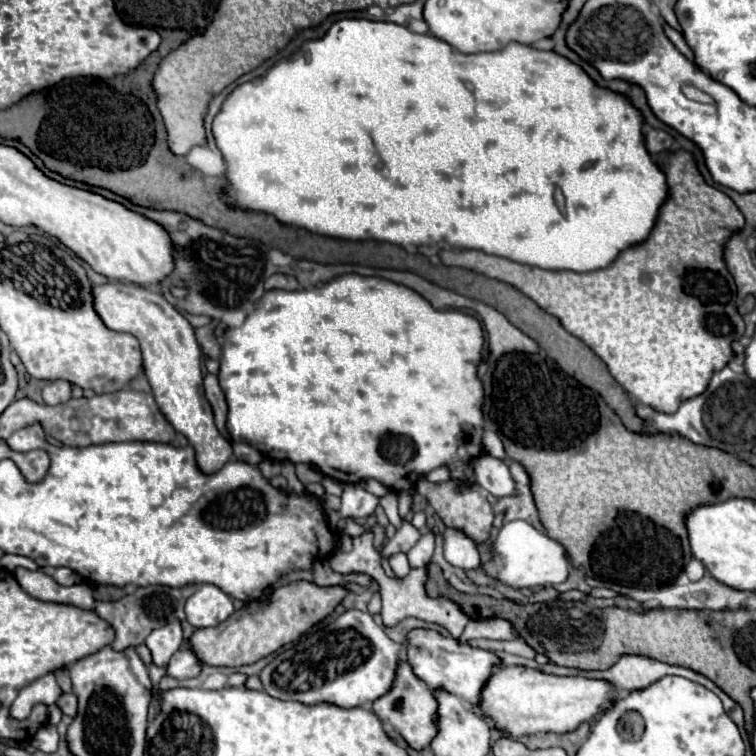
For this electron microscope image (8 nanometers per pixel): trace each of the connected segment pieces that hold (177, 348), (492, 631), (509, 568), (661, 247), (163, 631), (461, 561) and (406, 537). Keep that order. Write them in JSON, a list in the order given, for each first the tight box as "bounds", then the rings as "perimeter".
[{"bounds":[93,282,233,474],"perimeter":[[[109,282],[103,286],[93,286],[93,298],[95,310],[111,330],[129,332],[139,340],[143,352],[143,372],[149,380],[157,408],[163,412],[165,420],[195,448],[199,470],[203,474],[221,470],[221,466],[231,460],[233,448],[215,428],[213,410],[203,396],[201,348],[187,318],[177,308],[173,308],[159,292],[139,284]]]},{"bounds":[459,620,517,640],"perimeter":[[[469,620],[465,626],[463,634],[459,640],[473,640],[473,638],[495,638],[495,640],[511,640],[517,638],[513,636],[513,628],[509,628],[507,620]]]},{"bounds":[483,520,569,590],"perimeter":[[[525,520],[507,522],[501,526],[499,534],[491,542],[491,556],[483,562],[483,572],[489,578],[495,578],[497,582],[521,590],[521,588],[533,588],[533,586],[545,586],[545,584],[559,584],[569,574],[569,560],[565,556],[565,550],[555,540],[549,540],[545,532],[535,530]]]},{"bounds":[439,152,745,414],"perimeter":[[[661,152],[655,156],[655,162],[667,178],[667,200],[659,208],[651,234],[643,242],[625,248],[607,268],[583,274],[571,270],[551,272],[479,250],[441,250],[439,258],[445,266],[461,266],[513,284],[545,312],[559,318],[561,326],[569,334],[585,342],[607,364],[611,376],[633,400],[669,414],[677,412],[681,402],[705,392],[709,376],[713,376],[713,372],[733,356],[733,338],[741,338],[745,332],[743,318],[735,306],[735,282],[723,262],[725,240],[733,230],[745,224],[745,218],[727,194],[705,184],[689,152]]]},{"bounds":[145,620,183,668],"perimeter":[[[173,620],[157,630],[153,630],[147,640],[145,640],[147,648],[151,650],[153,662],[161,668],[165,668],[165,664],[169,662],[169,656],[173,656],[181,644],[183,644],[183,632],[181,632],[181,622]]]},{"bounds":[443,528,481,570],"perimeter":[[[445,528],[443,554],[449,564],[463,568],[463,570],[473,570],[473,568],[477,568],[477,564],[481,564],[481,554],[479,554],[473,538],[469,538],[465,532],[461,532],[457,528]]]},{"bounds":[381,522,421,560],"perimeter":[[[403,522],[401,530],[397,530],[397,534],[389,538],[387,544],[383,546],[381,550],[383,560],[389,560],[393,554],[399,554],[399,552],[409,552],[409,548],[419,540],[419,536],[421,532],[417,528],[413,528],[409,522]]]}]

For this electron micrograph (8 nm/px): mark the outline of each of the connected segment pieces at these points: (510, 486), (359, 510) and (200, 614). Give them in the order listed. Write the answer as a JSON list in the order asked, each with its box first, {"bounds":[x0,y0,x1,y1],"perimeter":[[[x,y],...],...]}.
[{"bounds":[469,456,515,498],"perimeter":[[[477,456],[469,462],[475,480],[481,484],[483,490],[487,490],[489,494],[501,498],[507,494],[515,492],[515,484],[511,480],[509,468],[505,466],[505,462],[493,458],[493,456]]]},{"bounds":[329,484,379,528],"perimeter":[[[347,484],[341,496],[339,510],[329,512],[329,526],[335,528],[335,524],[343,518],[367,518],[373,516],[375,508],[379,504],[379,498],[361,488],[359,484]]]},{"bounds":[185,584,233,628],"perimeter":[[[201,584],[185,602],[187,622],[195,628],[217,626],[233,614],[231,598],[213,584]]]}]

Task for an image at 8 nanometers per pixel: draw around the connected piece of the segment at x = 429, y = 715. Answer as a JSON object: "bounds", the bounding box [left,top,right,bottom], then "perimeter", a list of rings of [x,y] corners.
{"bounds":[373,662,439,750],"perimeter":[[[401,662],[393,688],[373,702],[373,712],[381,722],[389,722],[413,750],[425,750],[437,736],[437,706],[439,704],[429,688],[425,688],[425,684],[413,676],[413,670],[407,662]]]}

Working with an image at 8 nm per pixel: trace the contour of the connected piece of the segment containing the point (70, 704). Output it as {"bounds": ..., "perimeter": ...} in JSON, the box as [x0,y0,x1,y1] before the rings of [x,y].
{"bounds":[57,692,77,716],"perimeter":[[[63,692],[57,700],[59,708],[63,710],[63,714],[69,714],[69,716],[75,716],[77,712],[77,698],[71,694],[71,692]]]}

